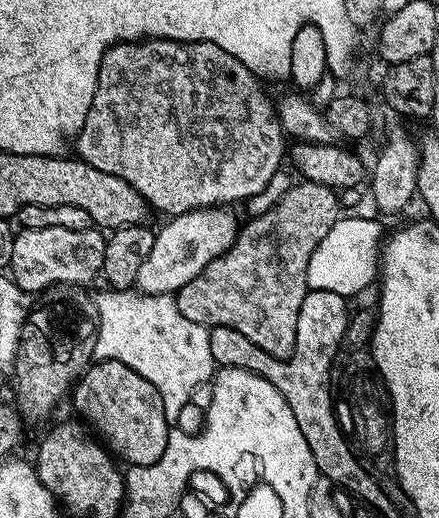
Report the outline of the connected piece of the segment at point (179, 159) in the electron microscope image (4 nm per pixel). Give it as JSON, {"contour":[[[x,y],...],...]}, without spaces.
{"contour":[[[169,38],[121,40],[102,56],[94,100],[90,104],[90,112],[86,112],[86,124],[82,124],[80,133],[74,139],[75,153],[83,158],[86,164],[98,168],[98,172],[106,172],[110,176],[118,176],[118,180],[126,180],[126,184],[137,190],[151,209],[153,206],[154,209],[161,210],[164,216],[185,214],[191,210],[224,208],[232,204],[228,202],[247,203],[249,198],[266,188],[271,177],[281,170],[286,162],[286,135],[277,107],[268,99],[263,84],[265,85],[250,68],[246,68],[246,64],[242,64],[242,60],[230,56],[230,52],[218,48],[218,44],[213,42],[175,42]]]}

